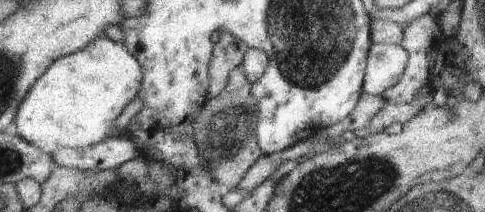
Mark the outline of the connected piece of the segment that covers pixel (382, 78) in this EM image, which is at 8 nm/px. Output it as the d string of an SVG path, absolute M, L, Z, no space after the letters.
M372 44L367 63L365 93L383 97L388 89L396 87L409 64L409 53L394 44Z

